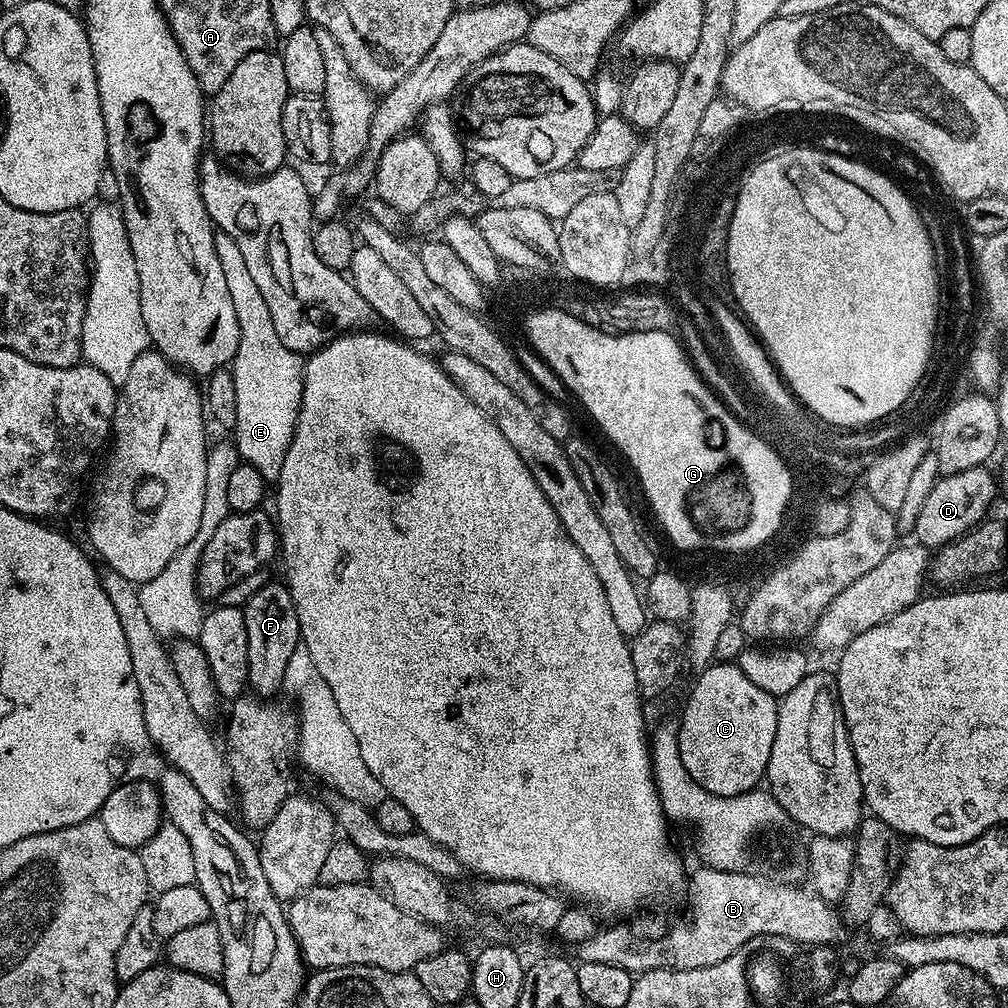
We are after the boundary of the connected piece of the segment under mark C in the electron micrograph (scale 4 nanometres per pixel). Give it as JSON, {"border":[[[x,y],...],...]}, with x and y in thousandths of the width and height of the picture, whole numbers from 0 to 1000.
{"border":[[[707,657],[693,668],[690,680],[679,698],[679,707],[673,710],[673,744],[677,744],[677,756],[685,772],[692,776],[704,788],[731,790],[745,786],[759,773],[768,740],[768,728],[772,720],[772,694],[760,685],[748,681],[740,669],[726,657]]]}

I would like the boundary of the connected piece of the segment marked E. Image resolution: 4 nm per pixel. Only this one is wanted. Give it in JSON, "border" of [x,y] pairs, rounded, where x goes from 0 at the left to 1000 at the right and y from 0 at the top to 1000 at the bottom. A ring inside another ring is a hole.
{"border":[[[227,234],[214,235],[214,251],[224,272],[224,285],[232,299],[232,312],[236,312],[238,338],[234,354],[230,356],[228,368],[232,375],[232,387],[236,391],[236,415],[232,432],[234,444],[230,440],[211,439],[206,446],[204,458],[204,495],[200,501],[200,518],[196,530],[169,554],[169,558],[153,573],[138,580],[137,586],[141,605],[149,621],[161,633],[194,633],[204,610],[204,599],[194,580],[196,562],[204,538],[212,534],[212,526],[228,511],[224,498],[224,485],[228,470],[232,470],[238,459],[252,462],[263,478],[273,478],[280,470],[280,458],[284,458],[284,446],[288,446],[290,432],[298,414],[300,387],[302,386],[302,362],[299,350],[284,347],[272,327],[268,307],[256,289],[256,283],[244,264],[244,256],[236,249]],[[235,448],[235,449],[234,449]],[[238,451],[238,452],[237,452]],[[203,602],[203,603],[202,603]]]}

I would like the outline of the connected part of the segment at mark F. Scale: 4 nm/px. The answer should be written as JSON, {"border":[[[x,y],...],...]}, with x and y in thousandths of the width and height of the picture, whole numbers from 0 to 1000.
{"border":[[[267,577],[261,579],[242,600],[244,613],[244,637],[246,638],[246,683],[255,691],[270,692],[281,684],[284,673],[284,660],[288,658],[288,649],[299,642],[298,618],[285,578]]]}

